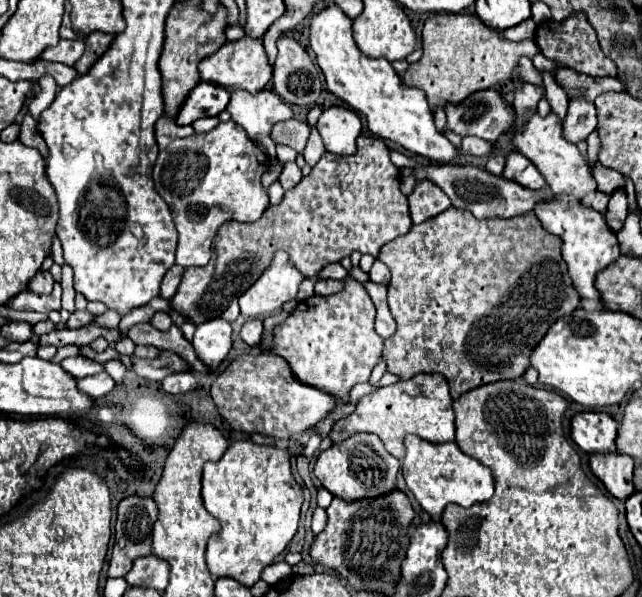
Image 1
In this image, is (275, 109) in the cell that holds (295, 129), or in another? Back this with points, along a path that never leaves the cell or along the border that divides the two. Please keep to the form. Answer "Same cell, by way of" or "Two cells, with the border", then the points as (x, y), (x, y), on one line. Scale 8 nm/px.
Two cells, with the border (276, 145), (270, 137), (272, 127), (279, 122), (290, 120), (296, 116)

